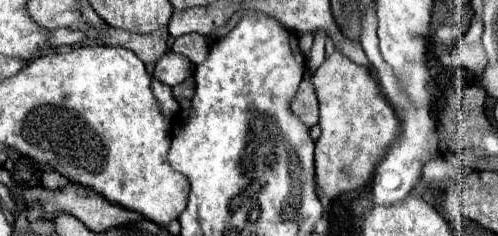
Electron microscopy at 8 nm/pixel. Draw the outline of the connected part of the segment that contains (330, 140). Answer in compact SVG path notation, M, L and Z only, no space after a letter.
M333 52L313 74L319 100L321 138L315 142L315 182L329 196L351 192L371 180L377 162L399 136L399 120L381 96L379 86L367 66L353 64Z

